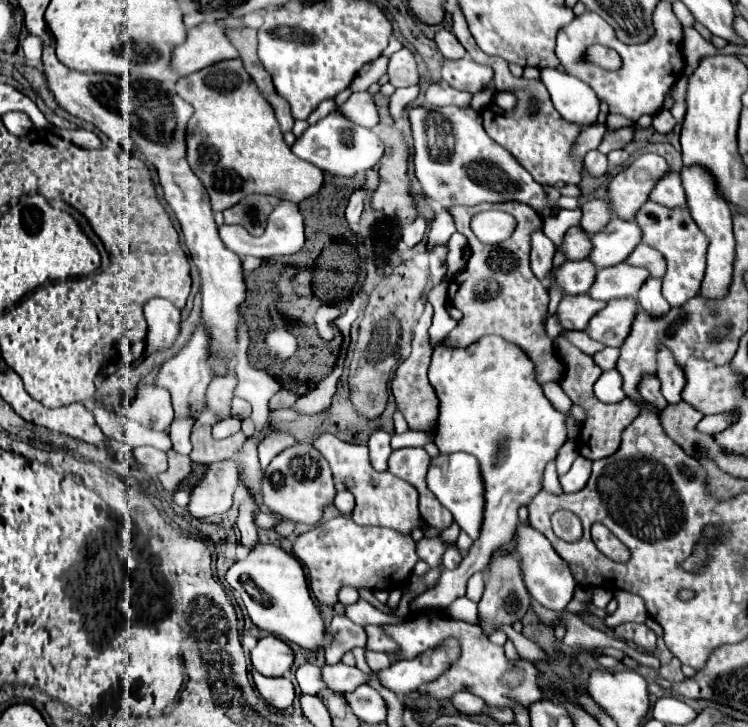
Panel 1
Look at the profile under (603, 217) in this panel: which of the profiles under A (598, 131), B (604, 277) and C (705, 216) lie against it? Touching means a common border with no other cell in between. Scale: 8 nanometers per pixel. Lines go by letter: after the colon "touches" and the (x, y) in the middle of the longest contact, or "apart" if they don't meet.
A: apart
B: apart
C: apart

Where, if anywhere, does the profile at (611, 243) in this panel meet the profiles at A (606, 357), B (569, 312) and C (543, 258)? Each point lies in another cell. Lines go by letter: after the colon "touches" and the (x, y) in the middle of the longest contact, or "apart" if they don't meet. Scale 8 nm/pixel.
A: apart
B: apart
C: apart

